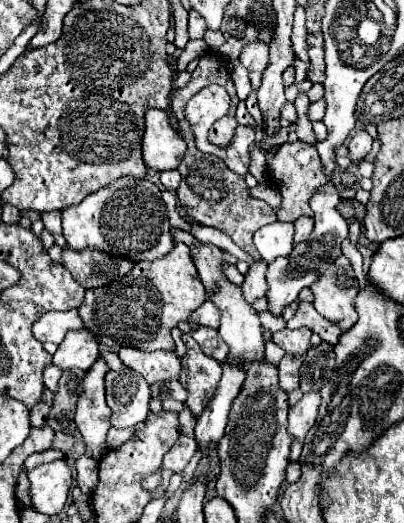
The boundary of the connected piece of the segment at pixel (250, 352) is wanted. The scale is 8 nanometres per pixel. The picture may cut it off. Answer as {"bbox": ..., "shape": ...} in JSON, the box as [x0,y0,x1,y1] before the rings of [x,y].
{"bbox":[211,283,265,371],"shape":[[[219,283],[217,291],[213,293],[211,301],[221,309],[221,325],[219,325],[219,335],[221,339],[229,345],[229,355],[227,363],[249,371],[249,365],[253,363],[265,363],[265,341],[263,341],[263,325],[259,321],[259,315],[255,309],[245,303],[241,289],[233,283]]]}

